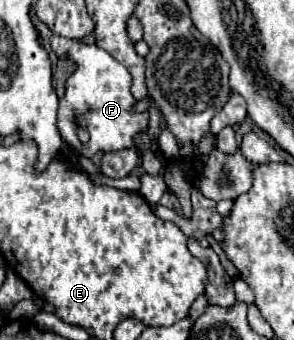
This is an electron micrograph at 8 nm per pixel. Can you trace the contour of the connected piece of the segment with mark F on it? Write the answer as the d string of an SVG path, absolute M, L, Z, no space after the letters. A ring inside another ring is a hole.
M55 35L51 39L51 49L57 53L57 57L69 57L77 65L77 69L67 77L65 97L59 101L57 127L61 131L61 137L67 141L67 145L75 153L81 153L85 157L93 157L97 151L107 153L107 151L121 151L121 149L133 147L133 135L147 127L149 115L147 111L145 113L133 111L135 99L131 95L129 71L97 45L87 45L81 41ZM75 119L79 119L81 125L87 127L91 135L87 145L83 145L77 137L77 129L73 123Z

